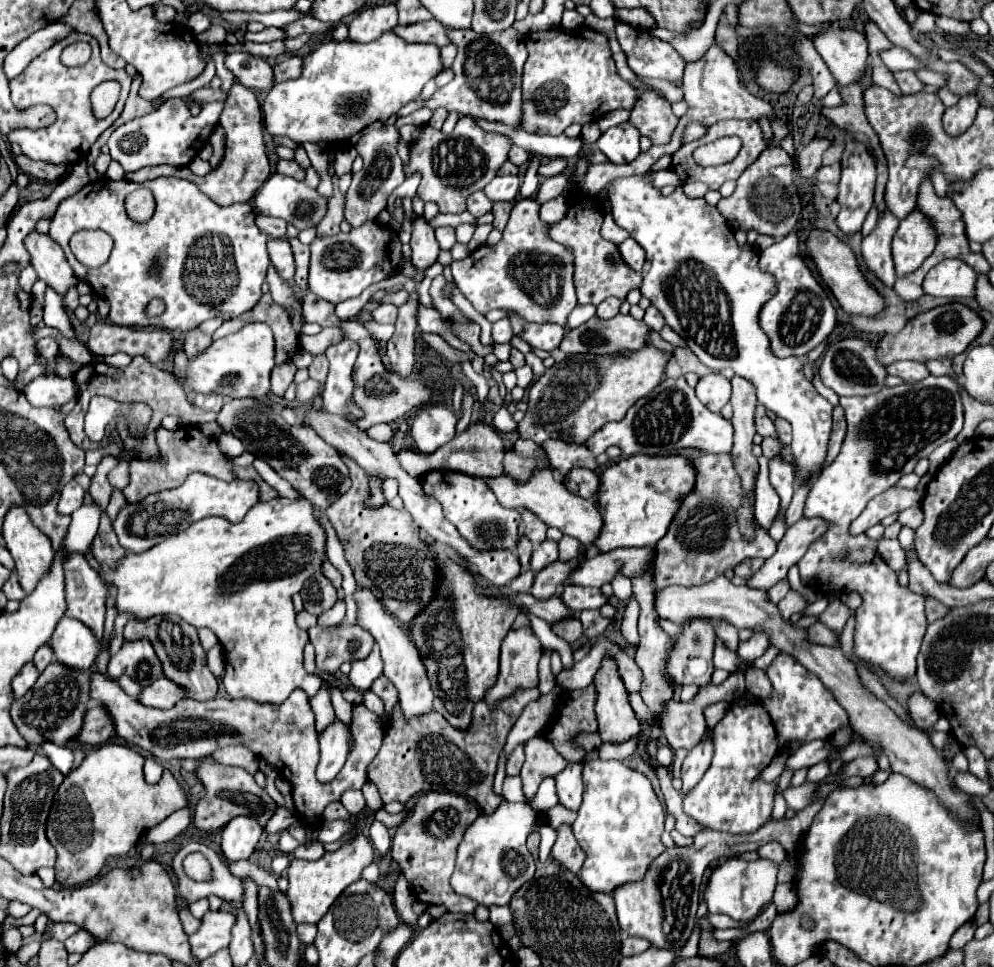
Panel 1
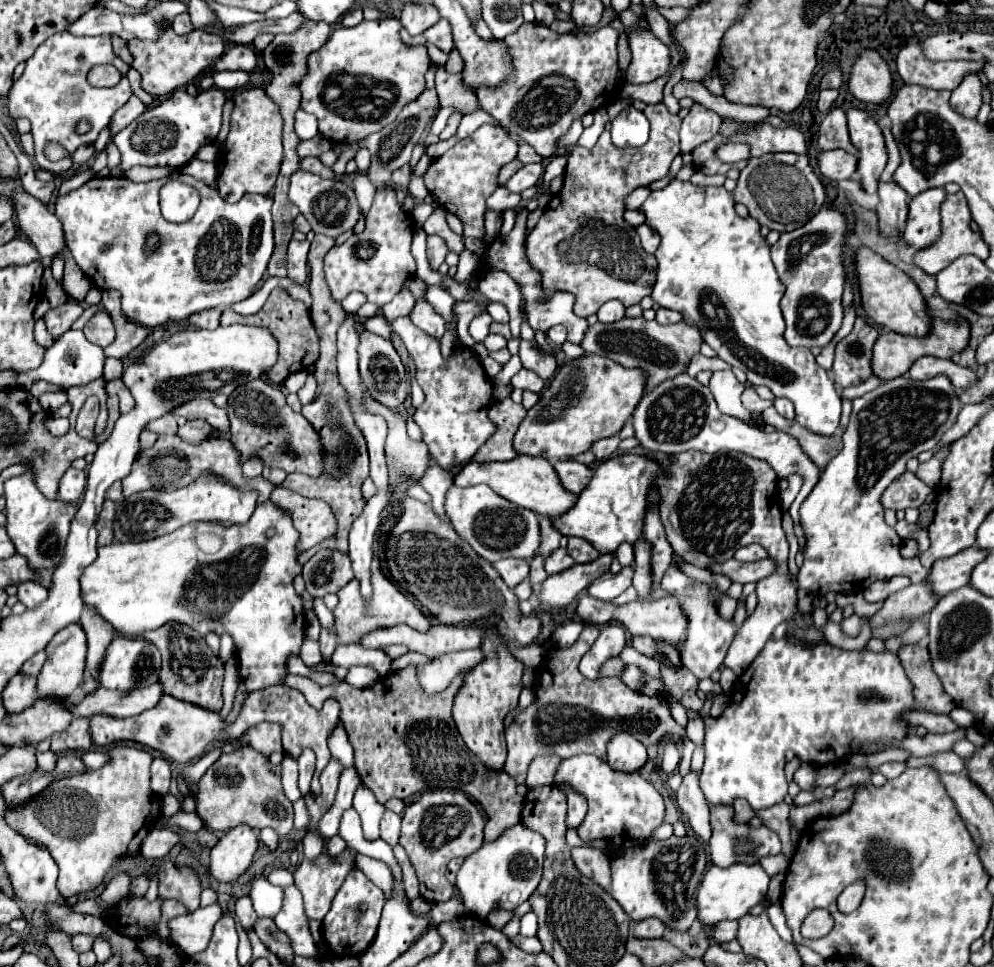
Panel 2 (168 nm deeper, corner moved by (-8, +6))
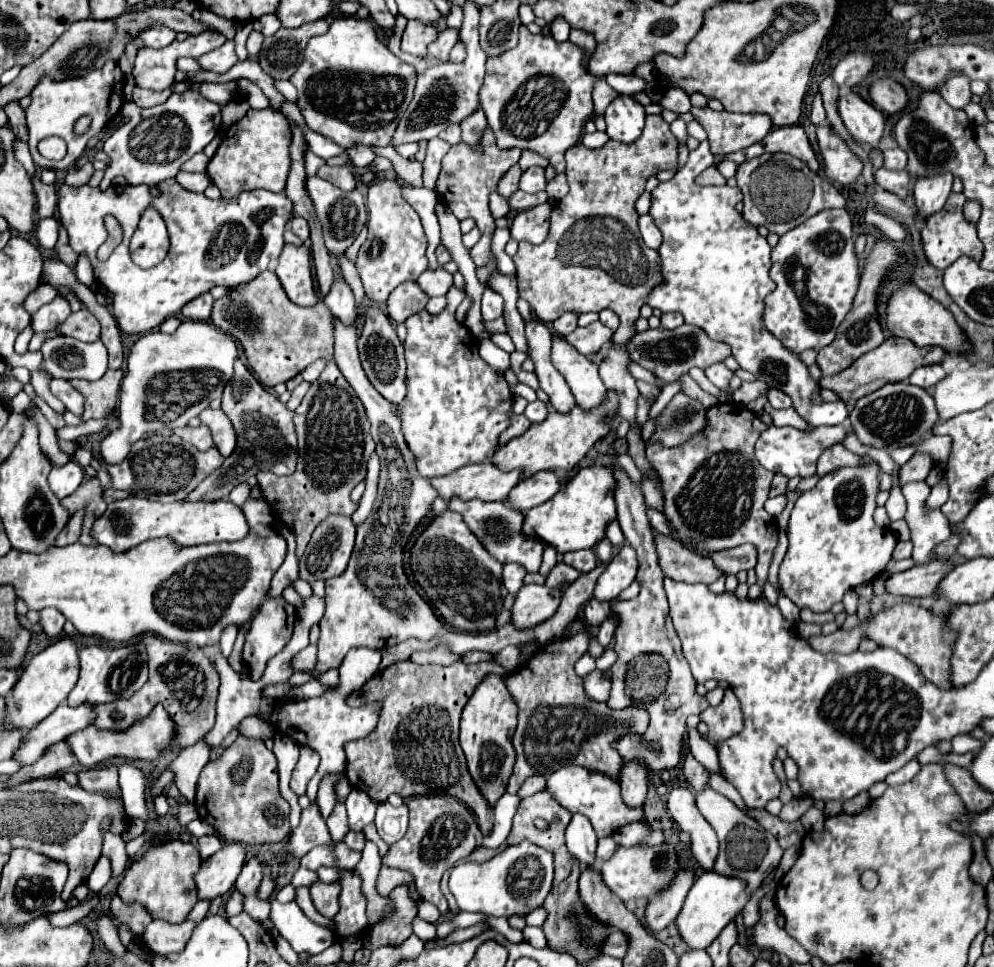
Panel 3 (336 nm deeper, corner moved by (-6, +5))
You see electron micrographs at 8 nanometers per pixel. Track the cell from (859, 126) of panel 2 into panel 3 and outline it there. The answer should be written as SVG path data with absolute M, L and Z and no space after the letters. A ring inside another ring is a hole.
M857 92L841 94L837 106L849 134L861 144L875 148L879 144L879 138L883 136L883 114L873 104L865 102Z

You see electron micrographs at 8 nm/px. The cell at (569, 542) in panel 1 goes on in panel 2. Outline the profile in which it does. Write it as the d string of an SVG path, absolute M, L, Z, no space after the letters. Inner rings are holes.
M571 537L569 539L569 545L567 545L567 551L569 555L575 559L575 563L589 563L589 561L595 561L599 557L599 551L591 547L589 541L583 541L583 539L575 539Z

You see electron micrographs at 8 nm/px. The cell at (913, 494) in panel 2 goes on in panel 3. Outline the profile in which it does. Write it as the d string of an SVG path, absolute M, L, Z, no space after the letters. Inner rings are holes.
M915 452L915 456L905 466L901 466L901 484L915 482L915 480L925 480L929 470L933 468L933 464L935 462L929 454Z

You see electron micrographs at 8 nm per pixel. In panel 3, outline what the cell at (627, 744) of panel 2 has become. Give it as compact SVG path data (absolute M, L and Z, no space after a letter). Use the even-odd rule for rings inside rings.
M625 764L621 772L621 796L627 806L637 808L645 804L647 798L647 770L639 764Z

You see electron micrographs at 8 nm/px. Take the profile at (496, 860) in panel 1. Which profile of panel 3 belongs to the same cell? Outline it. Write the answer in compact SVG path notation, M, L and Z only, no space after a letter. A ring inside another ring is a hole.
M521 842L517 846L509 846L503 852L499 852L495 858L483 862L483 864L475 864L475 862L465 862L463 866L455 866L451 870L451 878L449 878L449 890L457 900L457 906L461 912L481 912L487 916L503 916L503 918L511 918L511 916L521 916L525 918L531 910L541 908L545 902L545 894L549 894L553 886L553 854L545 848L539 848L531 842Z

